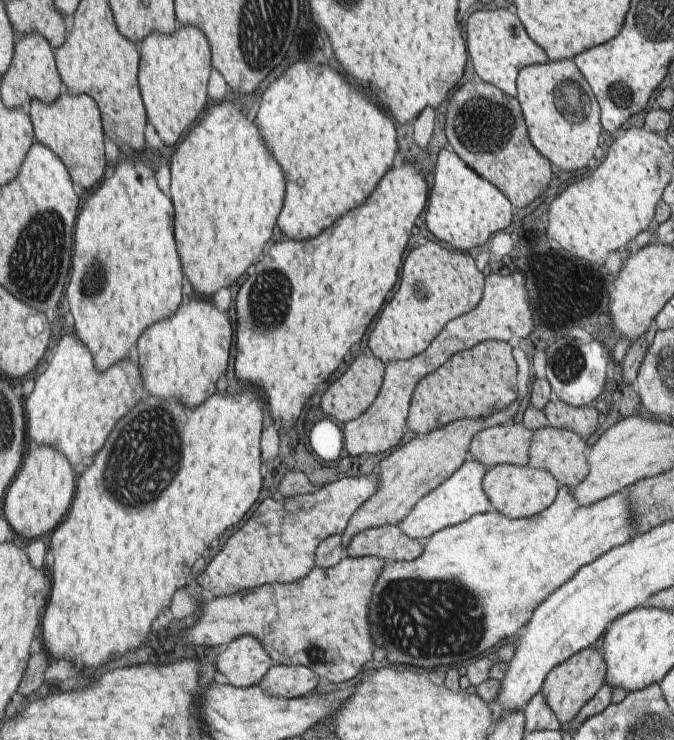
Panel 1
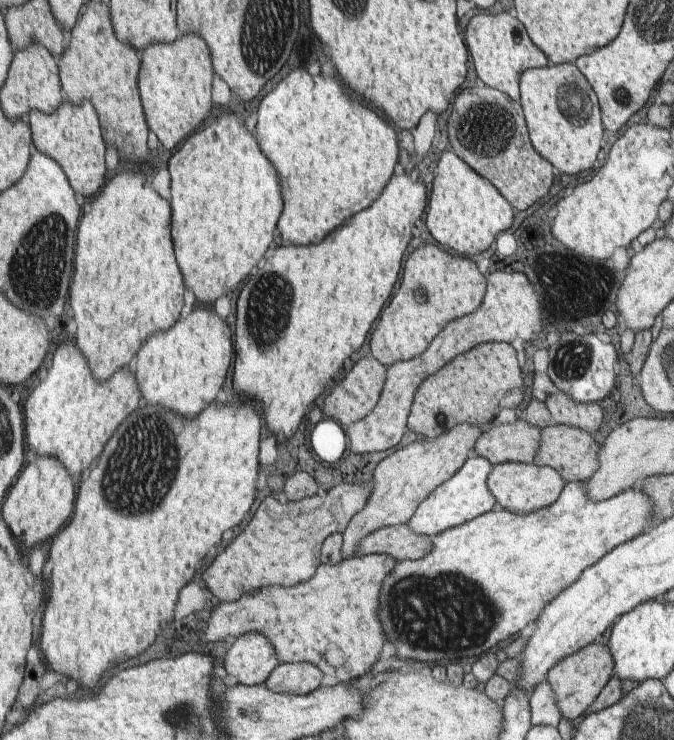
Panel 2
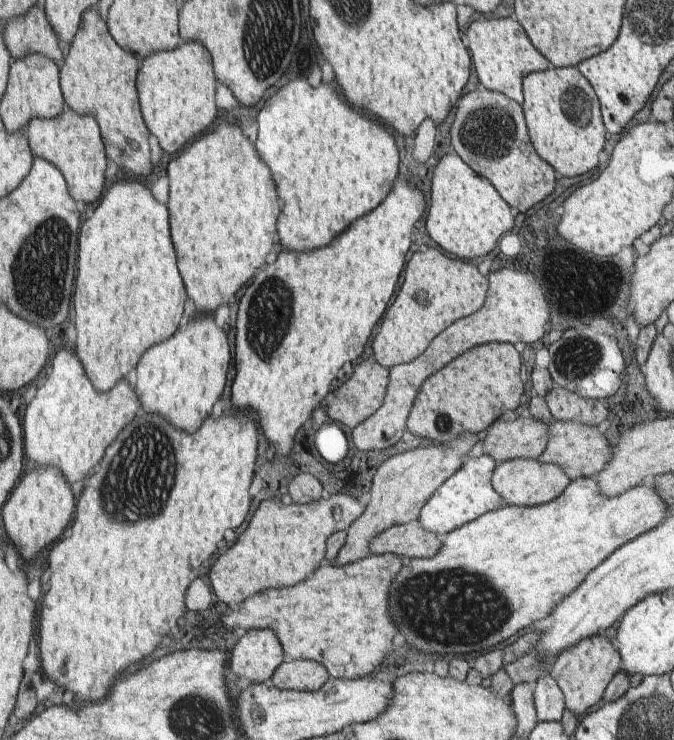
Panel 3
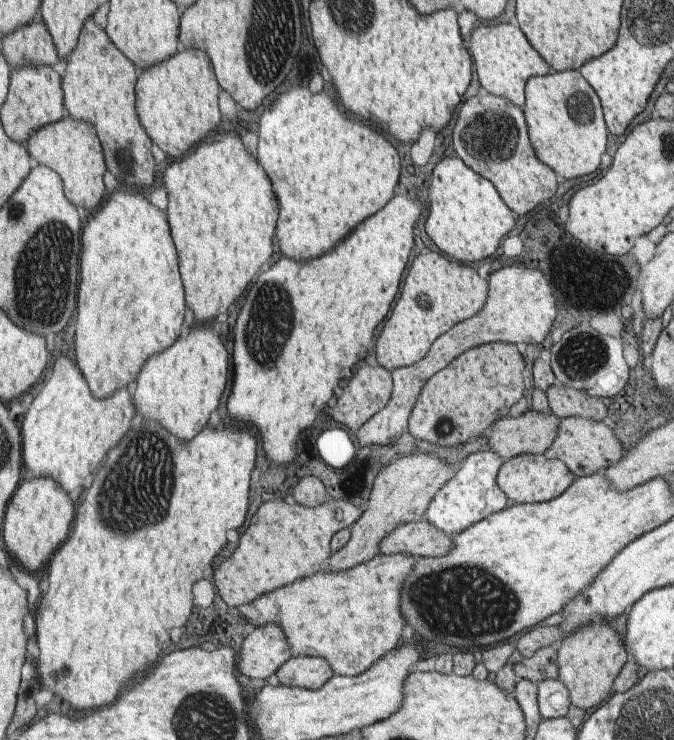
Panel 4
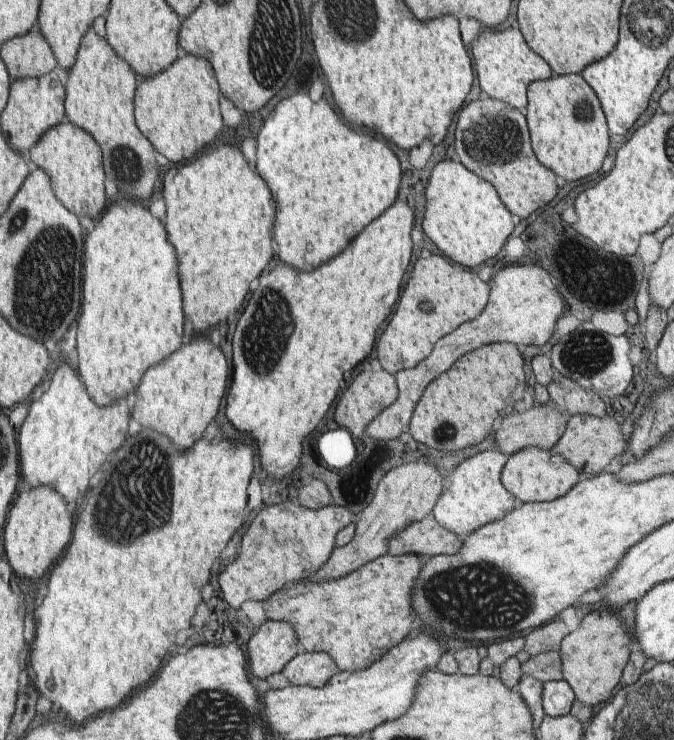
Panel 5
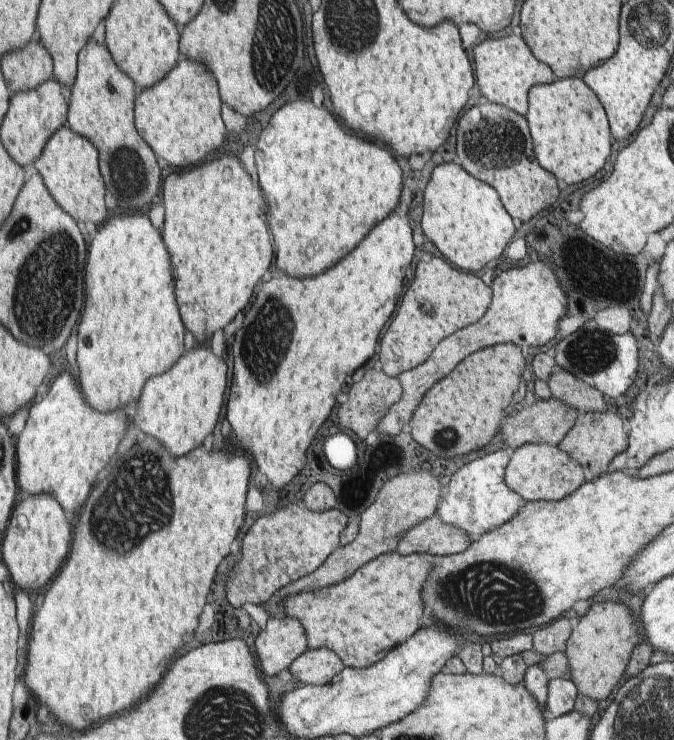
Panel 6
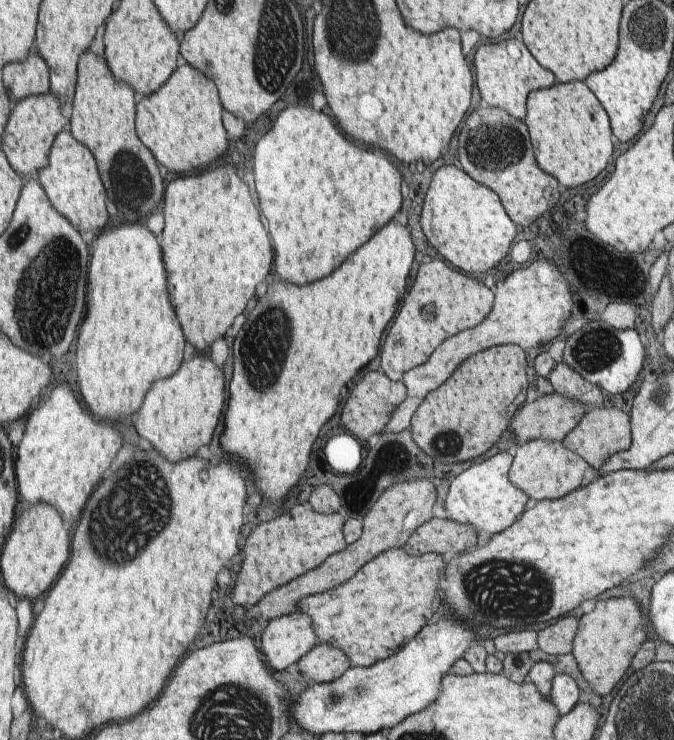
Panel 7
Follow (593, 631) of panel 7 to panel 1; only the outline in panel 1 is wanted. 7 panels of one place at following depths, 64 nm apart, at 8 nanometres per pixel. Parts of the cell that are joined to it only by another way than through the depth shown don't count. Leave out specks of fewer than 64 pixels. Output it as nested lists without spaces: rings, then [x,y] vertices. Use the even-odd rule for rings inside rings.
[[[586,648],[581,653],[574,654],[573,657],[562,662],[562,665],[548,675],[540,693],[545,696],[545,702],[549,704],[550,710],[557,716],[560,724],[571,722],[586,705],[586,702],[589,702],[605,685],[607,668],[602,650]]]

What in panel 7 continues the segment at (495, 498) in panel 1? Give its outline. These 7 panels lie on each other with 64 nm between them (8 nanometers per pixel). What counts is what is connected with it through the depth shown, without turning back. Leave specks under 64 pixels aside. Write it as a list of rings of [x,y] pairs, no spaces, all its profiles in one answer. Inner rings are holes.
[[[536,439],[523,443],[513,458],[511,481],[530,496],[531,502],[559,499],[572,493],[585,482],[584,472],[589,466],[581,455],[556,440]]]

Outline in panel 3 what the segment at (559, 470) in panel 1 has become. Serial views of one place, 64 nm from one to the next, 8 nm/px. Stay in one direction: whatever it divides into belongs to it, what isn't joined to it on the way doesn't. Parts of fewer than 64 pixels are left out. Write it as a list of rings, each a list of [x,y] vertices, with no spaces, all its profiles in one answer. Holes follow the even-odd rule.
[[[555,420],[550,425],[549,444],[538,459],[564,467],[571,480],[595,477],[614,460],[614,448],[605,437],[604,427],[588,426],[576,420]]]

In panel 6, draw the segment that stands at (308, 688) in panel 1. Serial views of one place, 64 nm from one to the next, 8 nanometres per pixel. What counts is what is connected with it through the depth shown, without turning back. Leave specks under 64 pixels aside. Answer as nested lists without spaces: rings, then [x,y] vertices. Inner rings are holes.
[[[330,648],[310,649],[289,666],[301,685],[325,685],[345,669],[345,660]]]

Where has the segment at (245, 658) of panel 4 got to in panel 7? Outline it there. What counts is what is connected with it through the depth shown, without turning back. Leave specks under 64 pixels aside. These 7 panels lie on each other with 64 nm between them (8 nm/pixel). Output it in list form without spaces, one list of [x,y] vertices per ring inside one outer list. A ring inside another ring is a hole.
[[[302,611],[270,621],[260,634],[262,650],[274,670],[286,670],[318,643],[317,628],[310,614]]]

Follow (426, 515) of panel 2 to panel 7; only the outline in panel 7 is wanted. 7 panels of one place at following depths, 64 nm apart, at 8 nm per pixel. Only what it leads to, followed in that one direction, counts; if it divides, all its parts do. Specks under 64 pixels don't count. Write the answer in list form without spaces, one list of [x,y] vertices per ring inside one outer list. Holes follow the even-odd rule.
[[[503,451],[482,462],[476,462],[474,466],[458,474],[452,480],[444,502],[447,519],[470,524],[484,536],[509,529],[531,504],[530,496],[511,481],[513,460],[511,454]]]

